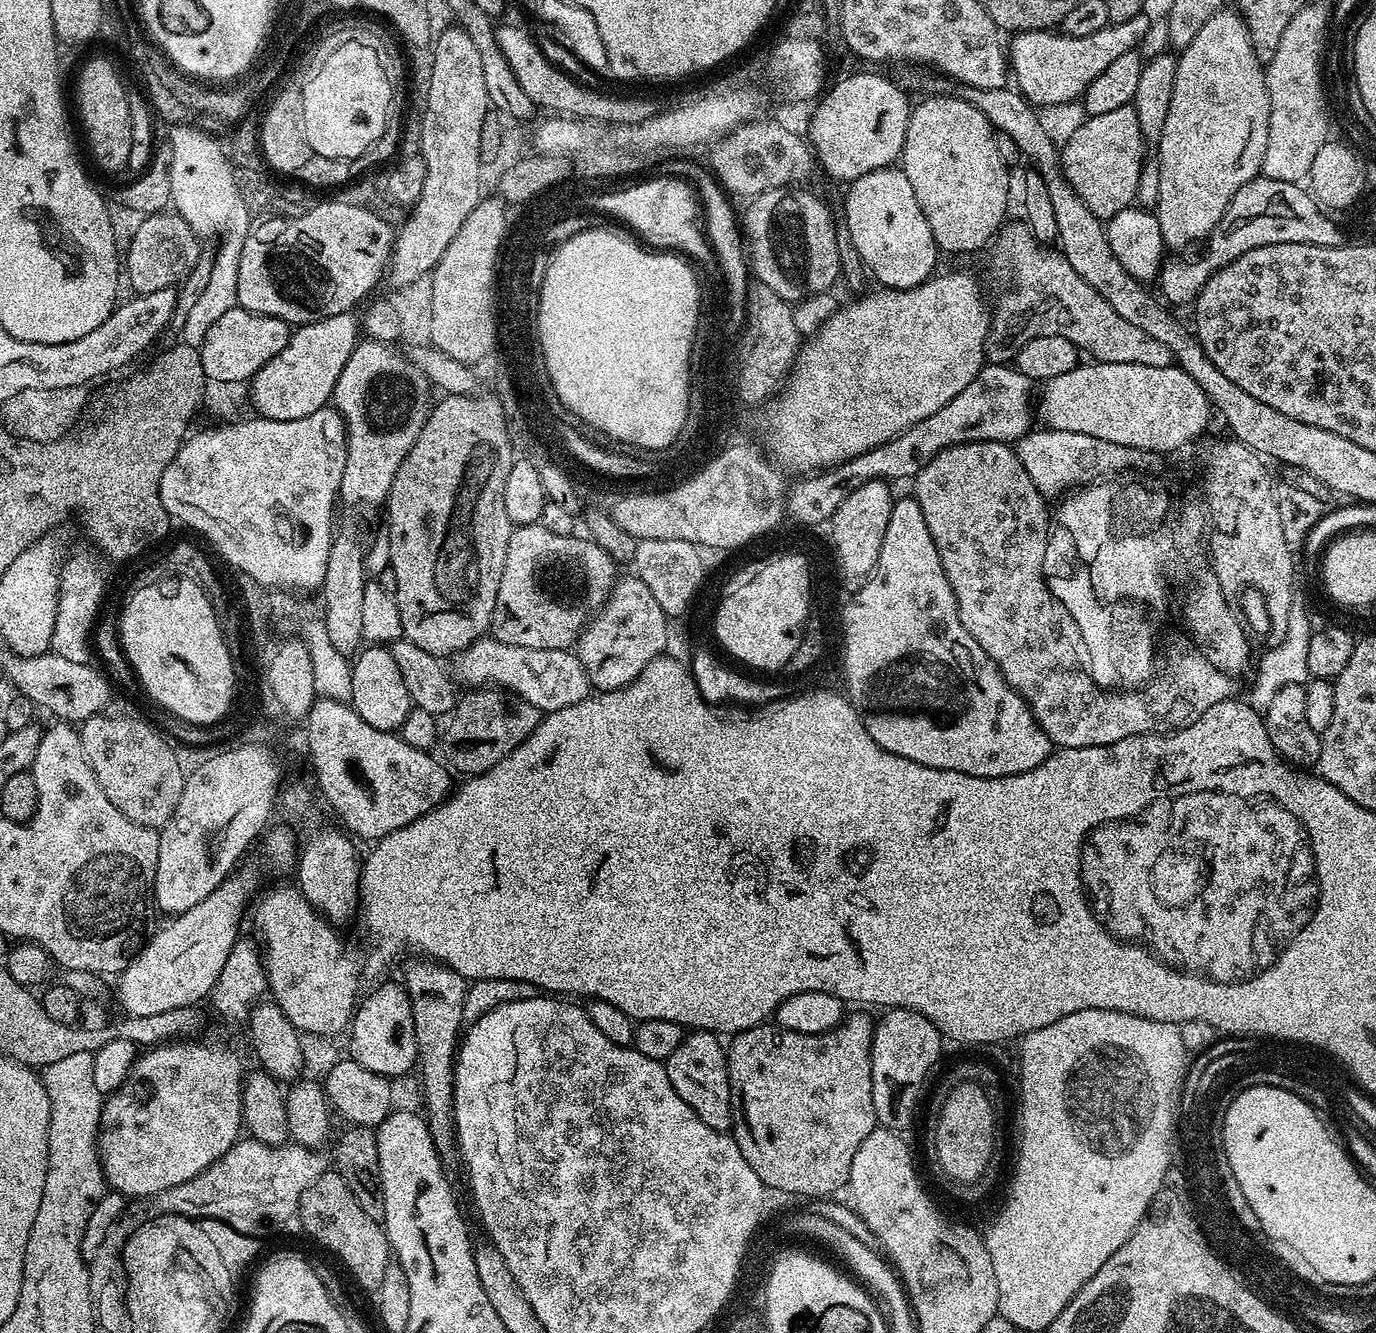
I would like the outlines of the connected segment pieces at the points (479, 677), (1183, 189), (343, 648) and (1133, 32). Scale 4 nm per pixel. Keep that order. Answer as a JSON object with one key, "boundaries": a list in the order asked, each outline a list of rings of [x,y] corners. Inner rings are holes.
{"boundaries":[[[[481,638],[475,640],[468,648],[455,657],[454,663],[460,667],[459,683],[464,686],[495,686],[506,688],[508,691],[526,698],[530,706],[534,706],[542,714],[562,710],[566,706],[574,706],[582,702],[590,694],[590,685],[586,670],[582,670],[580,659],[576,657],[575,651],[567,648],[551,648],[550,650],[530,650],[526,646],[510,646],[506,642],[495,638]]],[[[1232,6],[1218,9],[1210,22],[1198,30],[1194,42],[1190,42],[1190,46],[1179,53],[1174,98],[1170,98],[1166,126],[1162,126],[1160,142],[1154,148],[1154,159],[1160,165],[1154,211],[1162,238],[1169,249],[1188,248],[1191,244],[1199,245],[1207,241],[1214,226],[1218,226],[1222,214],[1226,214],[1226,206],[1230,206],[1234,194],[1238,194],[1246,182],[1261,175],[1270,118],[1265,71],[1265,65],[1256,56],[1244,17]]],[[[344,524],[341,528],[339,525],[330,546],[330,562],[326,562],[326,578],[322,585],[322,619],[334,650],[347,658],[355,657],[365,643],[362,634],[362,590],[365,583],[364,548],[360,545],[360,528],[356,524]]],[[[1141,14],[1126,18],[1126,22],[1109,22],[1104,29],[1086,37],[1070,37],[1060,30],[1015,33],[1011,37],[1012,49],[1008,52],[1015,87],[1029,104],[1041,109],[1079,101],[1090,82],[1094,82],[1114,58],[1122,58],[1122,54],[1139,49],[1148,21],[1149,17]]]]}

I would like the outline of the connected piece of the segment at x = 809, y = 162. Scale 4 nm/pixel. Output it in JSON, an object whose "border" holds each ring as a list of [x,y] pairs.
{"border":[[[766,119],[740,125],[711,149],[710,168],[726,192],[733,197],[749,200],[761,196],[766,190],[805,183],[813,168],[816,168],[814,154],[802,136],[800,138],[792,129]]]}

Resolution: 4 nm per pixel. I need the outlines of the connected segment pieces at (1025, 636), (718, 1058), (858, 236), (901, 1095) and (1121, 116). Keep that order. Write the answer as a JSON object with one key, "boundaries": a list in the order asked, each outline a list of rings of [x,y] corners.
{"boundaries":[[[[985,442],[983,444],[953,444],[951,448],[942,450],[936,457],[929,460],[914,478],[916,492],[914,499],[922,506],[922,518],[926,518],[926,526],[930,526],[930,538],[934,538],[934,546],[938,546],[938,558],[942,558],[942,570],[946,570],[946,578],[954,590],[954,598],[958,602],[958,614],[962,618],[962,626],[970,630],[970,638],[986,650],[986,654],[996,663],[998,670],[1004,675],[1004,680],[1015,690],[1025,704],[1031,708],[1036,721],[1046,730],[1056,748],[1085,748],[1090,742],[1098,742],[1092,728],[1086,728],[1086,684],[1092,681],[1090,672],[1083,668],[1081,657],[1076,656],[1074,646],[1058,635],[1060,623],[1056,606],[1050,598],[1050,590],[1046,590],[1043,578],[1042,558],[1050,535],[1050,519],[1043,494],[1035,488],[1030,475],[1023,468],[1022,462],[1016,457],[1015,447],[1008,444]]],[[[689,1031],[678,1050],[674,1050],[674,1054],[670,1054],[663,1065],[670,1078],[670,1086],[678,1090],[678,1098],[682,1098],[682,1102],[686,1102],[686,1106],[690,1106],[690,1110],[694,1110],[694,1114],[698,1114],[698,1118],[702,1118],[702,1122],[710,1126],[710,1130],[727,1133],[732,1126],[732,1091],[728,1081],[728,1053],[725,1045],[720,1045],[720,1040],[721,1037],[714,1032]]],[[[896,166],[879,168],[870,174],[862,174],[862,178],[851,181],[847,188],[842,224],[850,228],[853,244],[858,248],[871,279],[885,288],[913,288],[930,279],[937,271],[938,249],[934,234],[930,234],[930,226],[926,226],[926,214],[922,214],[922,206],[918,206],[918,198],[914,198],[910,178],[906,178],[904,171]]],[[[889,1008],[883,1013],[881,1020],[875,1021],[876,1037],[872,1039],[872,1093],[874,1094],[874,1114],[876,1123],[890,1132],[903,1133],[903,1128],[912,1124],[916,1116],[916,1103],[920,1100],[920,1091],[924,1088],[924,1079],[928,1076],[928,1068],[936,1064],[940,1056],[940,1031],[922,1014],[905,1008]]],[[[1131,104],[1118,106],[1118,110],[1110,110],[1110,114],[1098,114],[1088,116],[1085,124],[1080,124],[1072,132],[1072,137],[1062,144],[1060,163],[1064,177],[1070,182],[1070,186],[1082,198],[1082,202],[1090,208],[1092,213],[1102,222],[1114,218],[1122,210],[1133,207],[1136,204],[1138,194],[1138,178],[1144,169],[1146,159],[1146,141],[1142,134],[1142,126],[1138,126],[1138,114]]]]}

